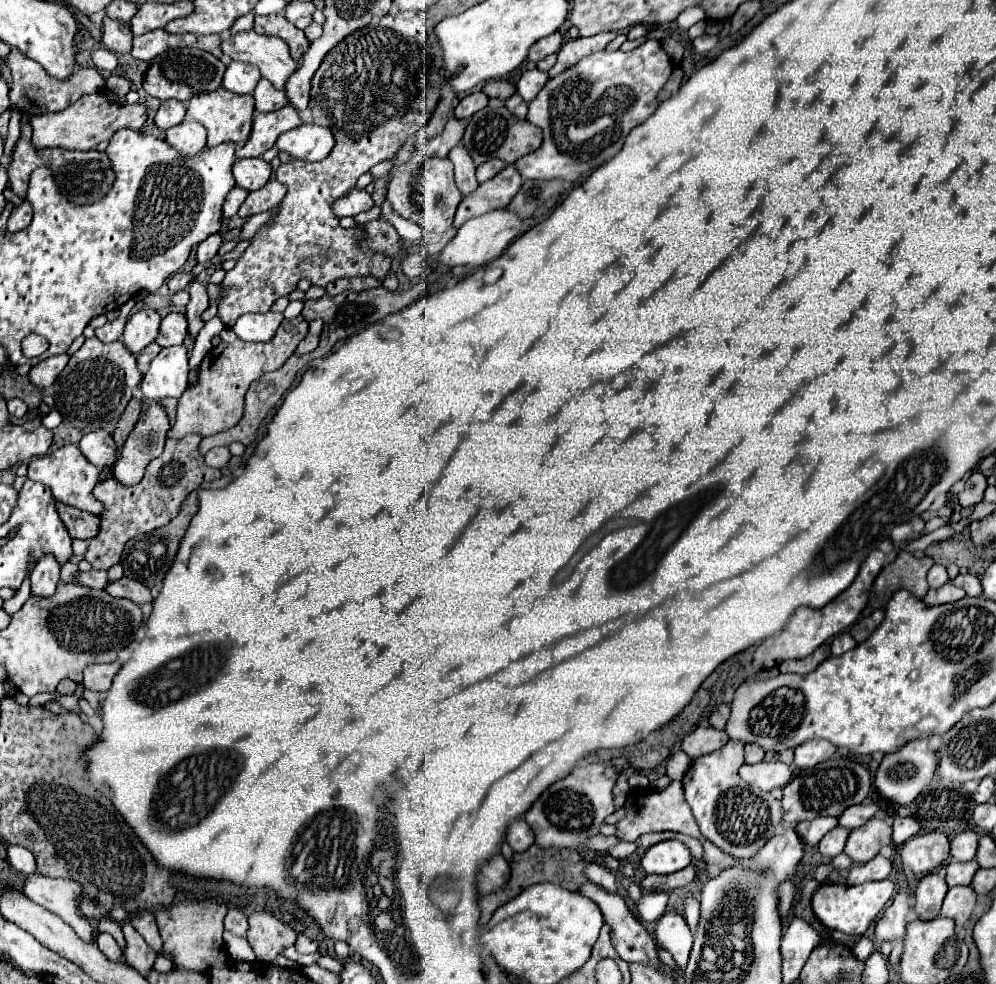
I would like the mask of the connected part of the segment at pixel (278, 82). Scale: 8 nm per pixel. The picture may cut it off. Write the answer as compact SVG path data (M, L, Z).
M255 31L233 33L221 41L221 51L233 61L257 65L261 75L269 79L277 89L283 89L297 63L289 55L289 47L283 39L271 35L257 35Z

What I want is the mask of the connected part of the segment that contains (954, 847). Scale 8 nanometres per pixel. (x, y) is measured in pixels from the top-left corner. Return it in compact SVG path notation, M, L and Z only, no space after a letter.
M963 831L951 841L951 857L955 861L971 861L977 853L977 833L975 831Z

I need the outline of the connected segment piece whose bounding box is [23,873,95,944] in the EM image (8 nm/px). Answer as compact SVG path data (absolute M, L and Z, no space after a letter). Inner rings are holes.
M31 873L25 877L23 895L65 919L65 923L69 923L82 940L95 944L95 938L91 934L93 928L77 911L81 897L77 883L71 883L69 879L51 879L45 875Z

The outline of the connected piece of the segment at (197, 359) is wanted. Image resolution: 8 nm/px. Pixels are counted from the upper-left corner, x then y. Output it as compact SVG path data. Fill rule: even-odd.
M219 317L212 318L212 324L205 324L203 329L199 332L194 343L194 347L189 359L189 366L191 370L197 369L205 358L205 355L211 351L212 338L219 335L220 332L225 328L225 325L219 319Z

